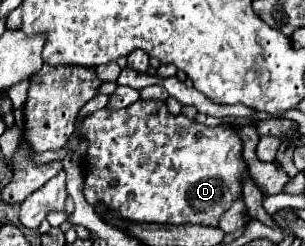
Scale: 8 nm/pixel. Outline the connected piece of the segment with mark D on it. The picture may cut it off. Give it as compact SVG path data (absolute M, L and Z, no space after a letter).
M136 101L130 107L120 109L120 111L100 109L100 111L92 113L90 117L84 119L80 133L90 141L88 155L86 155L88 175L86 175L86 181L84 181L84 197L90 205L104 203L110 209L110 215L114 215L114 217L122 217L122 219L136 221L136 223L168 223L168 225L188 225L188 223L192 223L192 225L204 225L204 227L218 227L218 221L220 221L222 213L228 211L230 205L242 197L242 177L248 171L248 163L242 157L242 139L240 139L240 129L238 127L230 127L230 125L206 127L202 123L190 121L184 115L178 115L178 117L170 115L164 101Z

